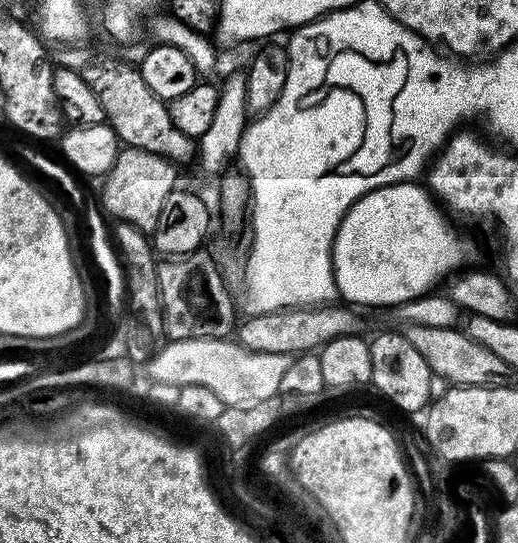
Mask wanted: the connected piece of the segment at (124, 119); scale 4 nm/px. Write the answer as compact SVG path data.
M93 58L82 70L86 85L102 105L106 123L112 127L119 142L125 147L146 149L146 153L160 155L177 165L188 163L191 159L193 162L198 155L197 140L176 127L168 112L168 103L157 97L148 88L146 81L142 81L139 66L124 59Z

